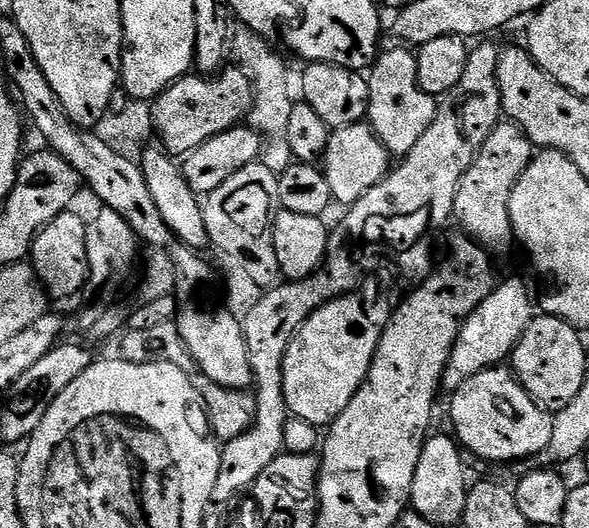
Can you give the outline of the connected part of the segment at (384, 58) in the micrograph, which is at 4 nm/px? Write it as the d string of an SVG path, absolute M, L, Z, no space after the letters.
M410 48L391 49L380 52L374 65L369 70L371 94L369 95L369 107L366 120L381 139L381 143L392 155L406 155L417 147L417 141L429 131L429 127L435 122L436 98L430 97L419 85L417 79L417 56Z

